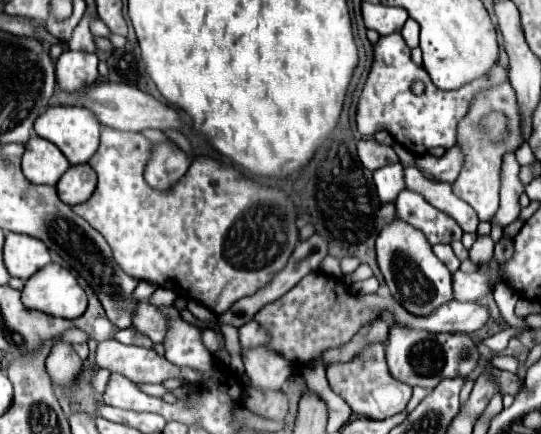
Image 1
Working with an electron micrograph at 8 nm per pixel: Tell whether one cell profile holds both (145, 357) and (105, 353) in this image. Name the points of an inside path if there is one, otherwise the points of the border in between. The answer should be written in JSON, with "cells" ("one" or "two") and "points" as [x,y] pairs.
{"cells":"one","points":[[125,351]]}

